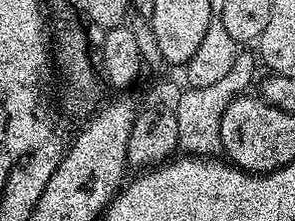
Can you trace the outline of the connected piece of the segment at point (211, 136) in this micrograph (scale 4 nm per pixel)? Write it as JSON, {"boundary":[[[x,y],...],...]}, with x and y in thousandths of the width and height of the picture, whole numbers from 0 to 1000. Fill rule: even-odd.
{"boundary":[[[814,226],[790,303],[736,376],[698,394],[641,394],[617,407],[607,452],[590,475],[603,566],[603,679],[631,706],[725,710],[746,706],[756,679],[746,620],[749,534],[790,448],[820,434],[861,339],[868,253]]]}

